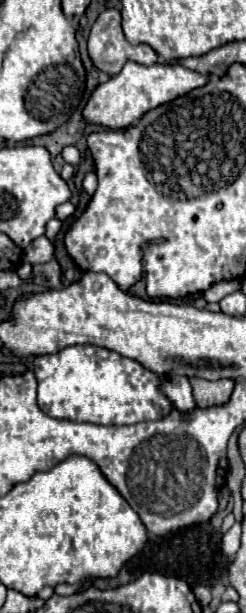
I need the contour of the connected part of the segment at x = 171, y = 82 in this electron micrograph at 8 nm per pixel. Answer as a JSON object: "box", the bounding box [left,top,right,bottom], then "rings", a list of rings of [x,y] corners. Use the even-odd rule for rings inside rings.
{"box":[84,60,208,130],"rings":[[[158,60],[152,66],[142,66],[136,62],[126,62],[120,74],[112,76],[108,82],[100,84],[94,94],[90,96],[86,108],[84,108],[84,118],[92,124],[106,126],[110,130],[122,130],[140,120],[148,110],[172,102],[178,96],[184,96],[192,92],[194,88],[200,88],[208,82],[208,74],[200,74],[194,70],[188,70],[180,64],[166,64]]]}

